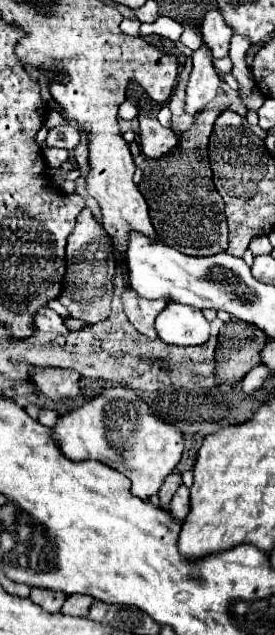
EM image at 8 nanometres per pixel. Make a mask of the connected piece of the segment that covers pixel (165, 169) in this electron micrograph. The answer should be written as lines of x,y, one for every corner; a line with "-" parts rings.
220,109
200,111
194,117
192,127
182,133
176,149
162,159
148,159
142,155
136,141
130,143
134,163
144,173
138,189
148,203
156,235
160,241
176,247
186,255
216,255
228,247
224,201
214,187
208,163
208,137
218,115

